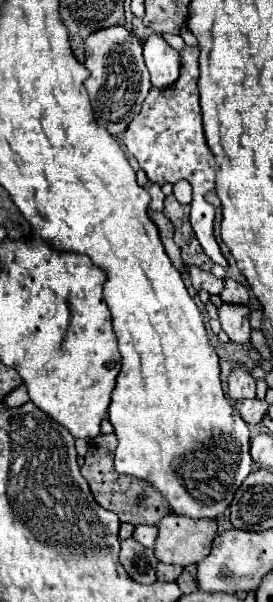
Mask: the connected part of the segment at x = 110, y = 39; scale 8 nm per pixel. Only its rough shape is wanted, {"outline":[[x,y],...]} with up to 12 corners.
{"outline":[[124,26],[84,40],[94,118],[118,136],[150,74]]}

